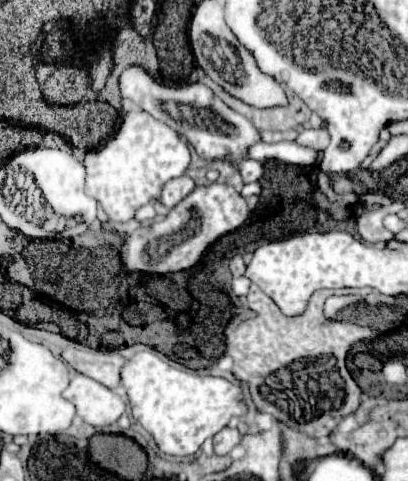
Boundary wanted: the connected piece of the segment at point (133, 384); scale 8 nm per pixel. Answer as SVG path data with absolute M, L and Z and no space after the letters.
M148 351L136 353L122 367L122 385L132 405L132 417L154 437L162 453L176 457L194 455L200 445L226 427L232 417L242 417L248 411L240 385L224 377L198 375L202 372L205 369L193 370L166 355Z

